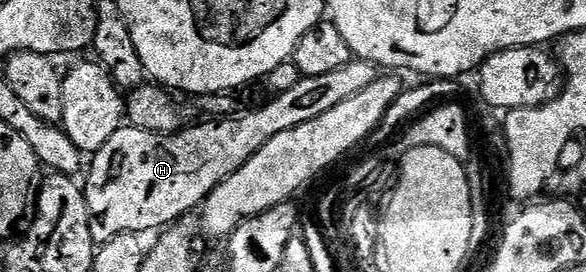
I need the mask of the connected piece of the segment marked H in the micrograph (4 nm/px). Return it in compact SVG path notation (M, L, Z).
M353 58L341 69L331 70L318 76L306 76L291 90L278 92L266 108L257 108L246 116L221 118L211 124L209 122L188 130L176 133L158 133L145 131L142 128L123 126L107 140L97 153L92 155L91 168L87 180L83 182L85 201L88 206L88 222L91 225L91 236L94 243L103 245L121 233L135 232L146 234L149 230L162 229L180 221L187 212L200 207L206 197L221 185L231 174L235 174L248 160L275 134L283 134L283 130L291 130L295 126L303 126L303 122L311 122L311 118L319 118L319 114L327 114L331 106L339 106L347 98L359 94L359 90L367 90L371 82L379 77L377 65Z

